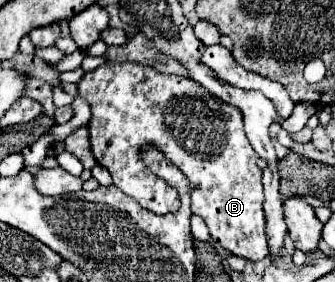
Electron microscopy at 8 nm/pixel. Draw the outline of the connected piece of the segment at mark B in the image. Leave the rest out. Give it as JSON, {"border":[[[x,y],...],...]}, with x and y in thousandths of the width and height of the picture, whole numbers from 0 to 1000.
{"border":[[[313,223],[290,238],[284,252],[266,252],[242,273],[230,294],[236,344],[248,344],[272,379],[272,429],[266,429],[266,472],[272,472],[272,535],[296,585],[307,585],[331,628],[337,649],[397,699],[421,734],[493,762],[516,755],[540,734],[528,677],[516,677],[487,635],[457,621],[451,606],[421,606],[421,564],[409,550],[415,521],[433,507],[469,514],[540,606],[558,621],[570,649],[570,748],[594,762],[612,798],[624,805],[630,848],[719,911],[737,911],[743,926],[767,926],[797,911],[797,848],[791,848],[791,770],[785,770],[785,649],[779,649],[779,599],[767,592],[773,550],[749,521],[737,472],[725,457],[725,401],[713,379],[684,372],[660,351],[642,351],[630,330],[606,323],[576,280],[528,273],[528,266],[493,266],[475,259],[457,238],[439,238],[427,223]]]}

